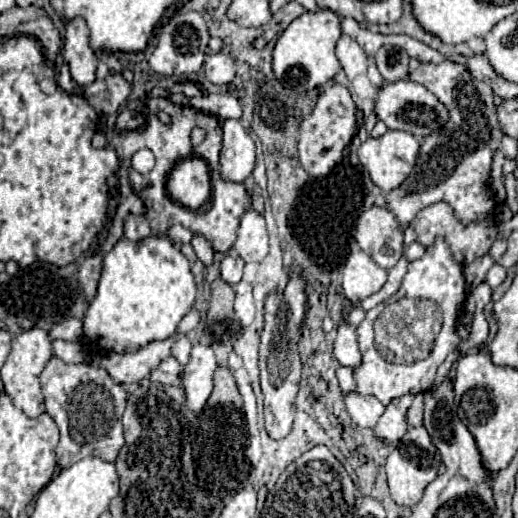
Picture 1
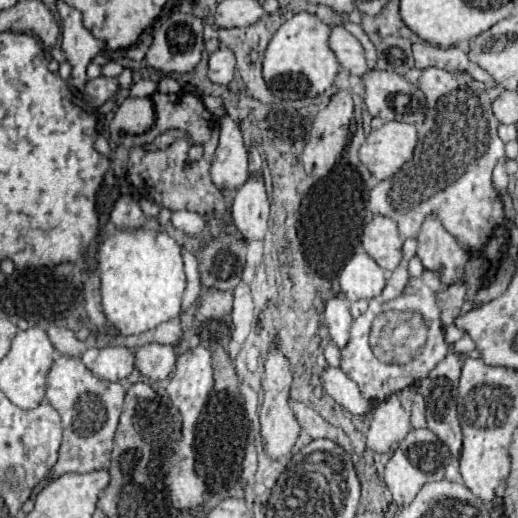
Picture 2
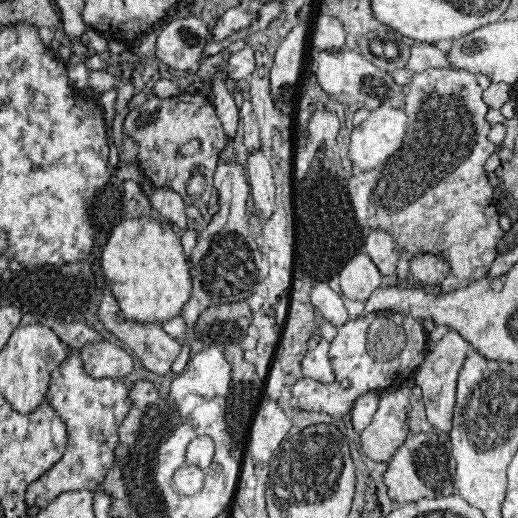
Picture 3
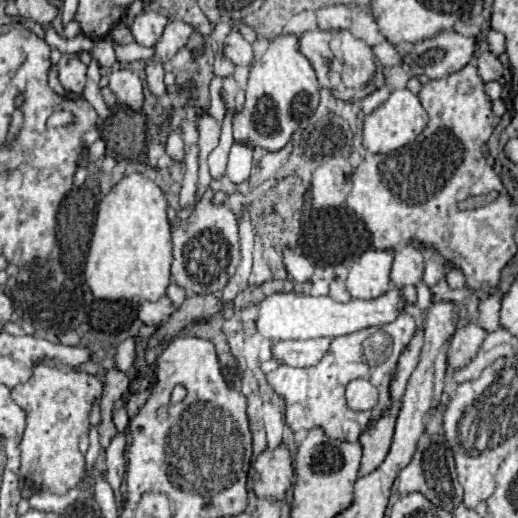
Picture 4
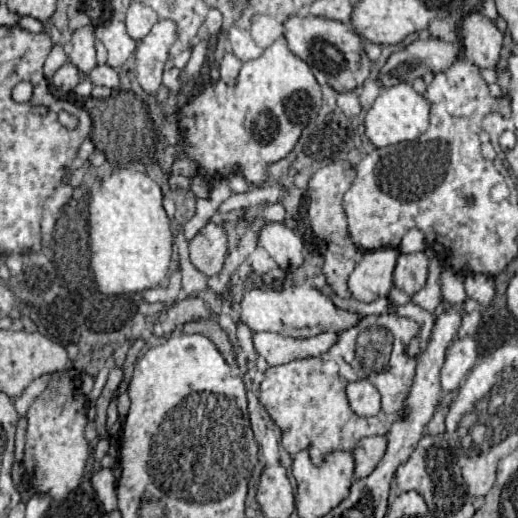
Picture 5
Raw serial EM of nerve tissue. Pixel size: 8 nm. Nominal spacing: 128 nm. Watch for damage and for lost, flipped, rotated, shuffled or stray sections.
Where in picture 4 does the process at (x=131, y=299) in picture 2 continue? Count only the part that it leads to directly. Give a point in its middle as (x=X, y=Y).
(x=130, y=256)

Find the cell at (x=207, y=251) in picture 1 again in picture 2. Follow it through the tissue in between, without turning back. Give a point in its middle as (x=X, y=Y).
(x=190, y=222)

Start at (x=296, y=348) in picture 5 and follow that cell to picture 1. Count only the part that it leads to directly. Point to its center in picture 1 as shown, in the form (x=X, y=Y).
(x=365, y=410)

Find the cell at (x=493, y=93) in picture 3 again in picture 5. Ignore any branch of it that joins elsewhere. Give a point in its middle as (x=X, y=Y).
(x=481, y=42)

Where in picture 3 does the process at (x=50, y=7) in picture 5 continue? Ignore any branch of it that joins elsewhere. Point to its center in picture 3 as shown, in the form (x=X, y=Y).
(x=31, y=5)

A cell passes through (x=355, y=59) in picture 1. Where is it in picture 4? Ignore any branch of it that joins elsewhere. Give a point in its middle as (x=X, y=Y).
(x=332, y=17)

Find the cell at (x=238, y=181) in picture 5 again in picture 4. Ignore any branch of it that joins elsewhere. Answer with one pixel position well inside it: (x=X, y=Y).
(x=241, y=158)

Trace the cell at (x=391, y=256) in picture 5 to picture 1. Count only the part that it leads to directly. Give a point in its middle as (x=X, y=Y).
(x=363, y=277)

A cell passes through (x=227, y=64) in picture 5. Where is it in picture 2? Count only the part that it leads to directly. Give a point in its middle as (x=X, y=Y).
(x=250, y=212)

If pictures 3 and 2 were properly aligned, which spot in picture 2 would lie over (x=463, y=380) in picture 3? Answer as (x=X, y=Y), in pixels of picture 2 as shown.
(x=467, y=381)

